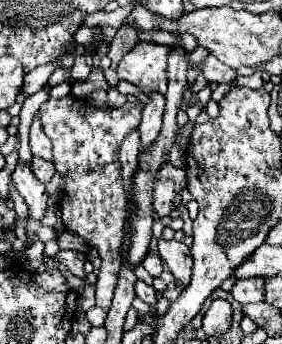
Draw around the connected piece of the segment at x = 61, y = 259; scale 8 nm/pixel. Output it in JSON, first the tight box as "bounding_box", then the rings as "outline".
{"bounding_box":[53,251,87,279],"outline":[[[59,251],[53,259],[57,263],[61,263],[61,265],[65,265],[69,269],[69,273],[73,273],[75,277],[86,279],[87,274],[83,271],[83,265],[85,265],[87,257],[83,253],[77,253],[77,251]]]}

